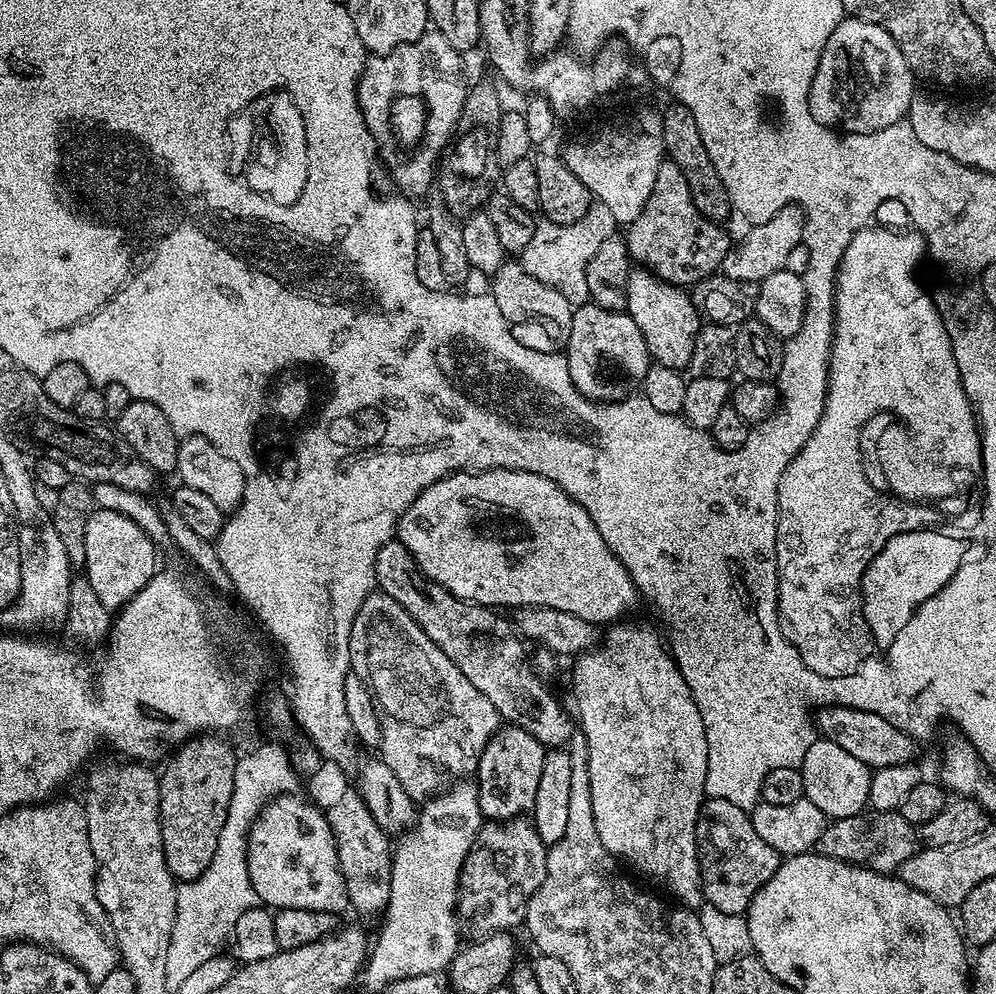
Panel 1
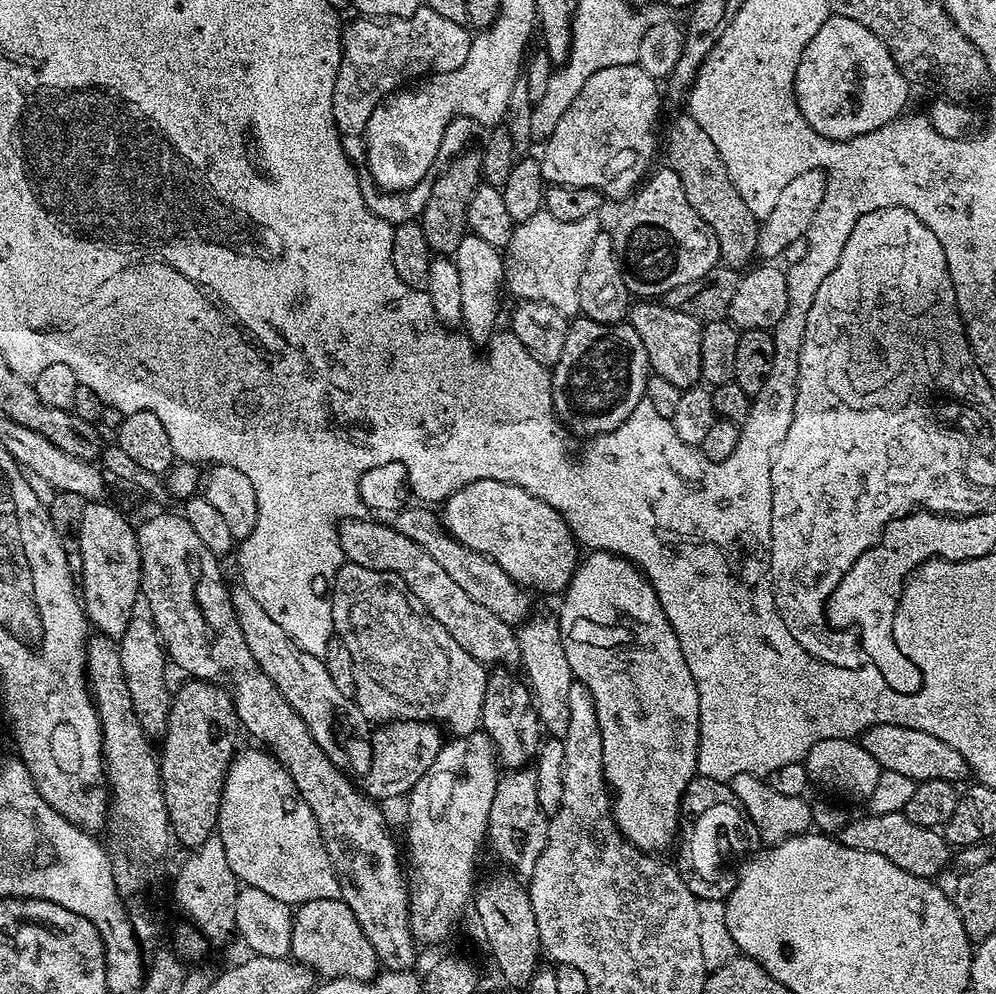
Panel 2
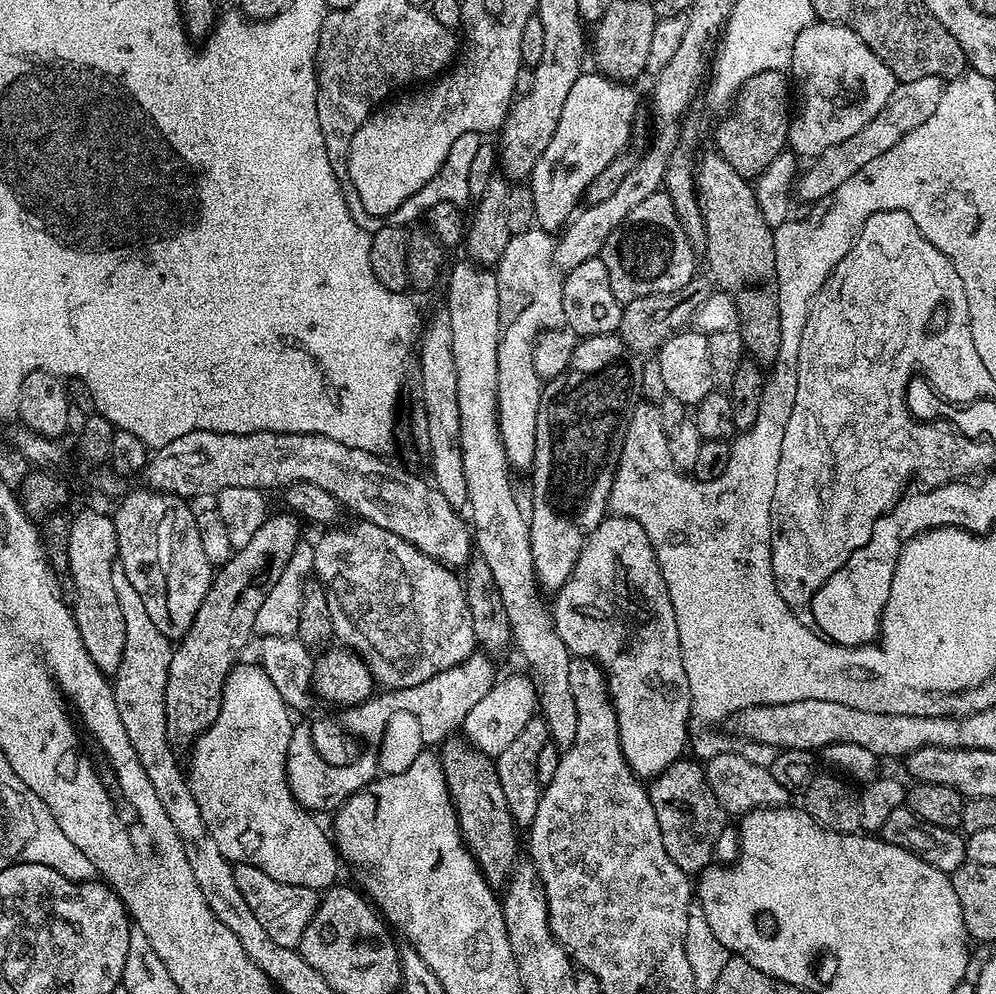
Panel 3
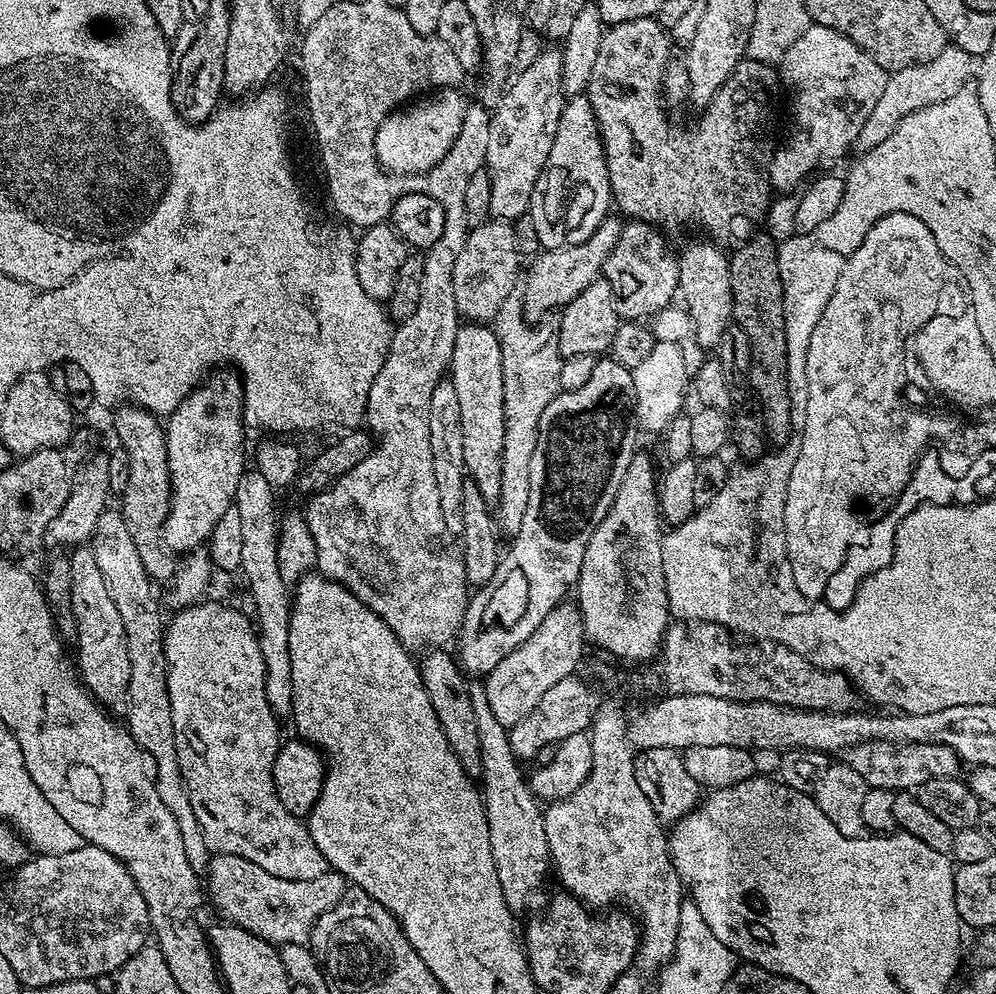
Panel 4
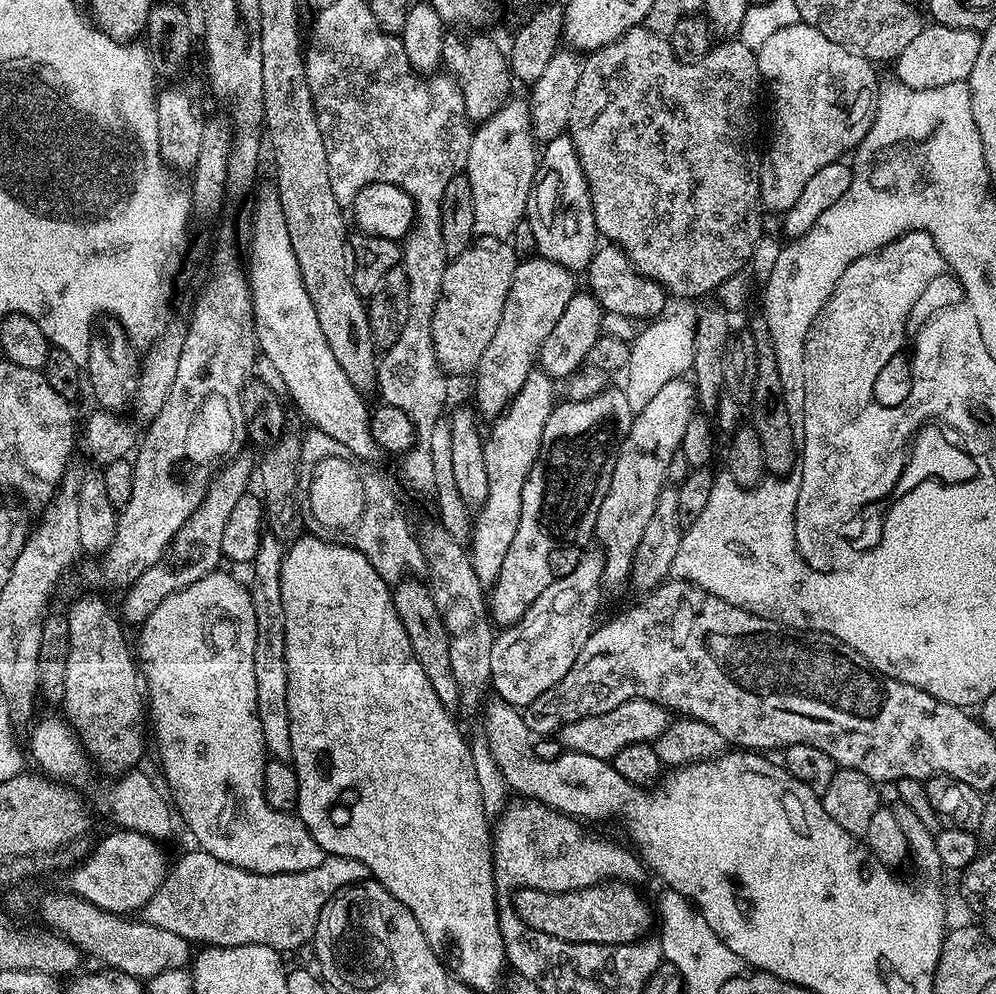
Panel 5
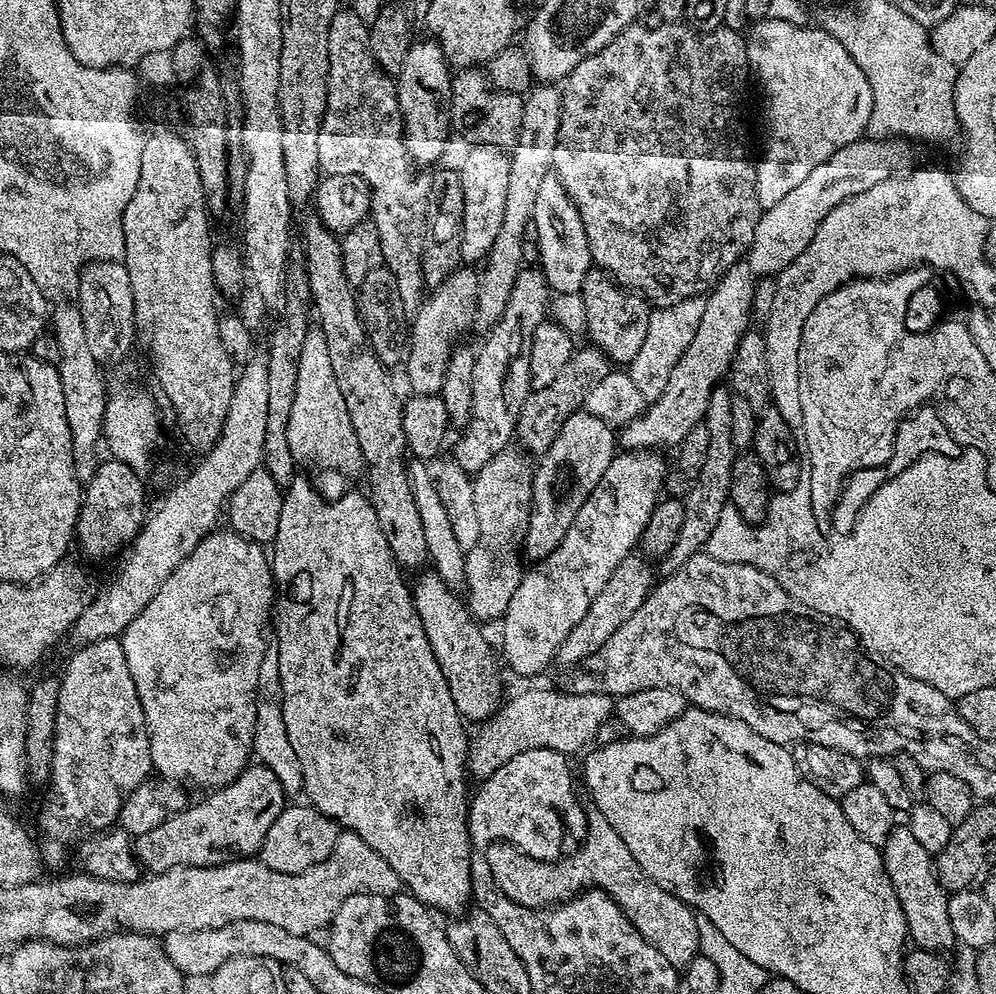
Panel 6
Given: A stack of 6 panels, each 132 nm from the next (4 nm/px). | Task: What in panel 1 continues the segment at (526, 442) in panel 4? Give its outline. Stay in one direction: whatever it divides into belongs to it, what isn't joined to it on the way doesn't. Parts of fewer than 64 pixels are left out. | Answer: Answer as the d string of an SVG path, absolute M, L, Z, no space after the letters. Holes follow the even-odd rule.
M593 202L586 214L578 218L578 222L555 224L549 220L537 223L530 242L518 254L518 263L524 267L530 278L538 278L538 282L546 282L546 286L554 286L566 302L574 306L589 303L586 290L586 266L590 266L590 258L598 251L598 246L606 238L617 231L618 225L614 214L605 204Z

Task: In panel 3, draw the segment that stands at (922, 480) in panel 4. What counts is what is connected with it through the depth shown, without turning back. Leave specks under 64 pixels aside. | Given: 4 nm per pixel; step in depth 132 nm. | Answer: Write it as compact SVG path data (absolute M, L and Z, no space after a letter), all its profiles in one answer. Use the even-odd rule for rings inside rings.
M935 490L907 491L902 499L885 514L883 523L876 528L875 539L864 551L852 557L848 568L833 576L825 585L824 591L812 599L810 613L811 623L815 625L821 636L833 644L841 644L847 648L862 648L871 645L880 634L880 619L886 606L886 598L890 598L890 582L894 582L894 566L898 566L900 551L912 539L915 524L921 529L952 528L952 512L944 512L943 496Z

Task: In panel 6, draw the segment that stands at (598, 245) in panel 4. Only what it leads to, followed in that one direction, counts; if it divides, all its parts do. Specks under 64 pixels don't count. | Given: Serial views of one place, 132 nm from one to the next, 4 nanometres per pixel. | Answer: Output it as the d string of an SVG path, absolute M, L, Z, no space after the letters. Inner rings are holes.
M536 266L521 267L518 278L514 280L514 290L510 290L510 298L506 302L506 310L502 310L502 318L487 333L484 345L479 345L474 362L474 410L467 426L459 433L460 441L456 444L454 459L458 466L469 474L475 474L479 468L486 466L503 448L513 443L519 411L533 390L530 382L530 342L534 330L545 323L549 311L550 289L544 273Z

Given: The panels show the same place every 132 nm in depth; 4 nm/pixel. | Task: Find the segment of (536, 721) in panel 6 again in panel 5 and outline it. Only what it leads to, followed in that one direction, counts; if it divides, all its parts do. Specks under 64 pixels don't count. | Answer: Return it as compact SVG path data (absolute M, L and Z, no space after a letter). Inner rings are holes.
M631 700L622 702L622 706L614 710L606 710L606 714L582 718L563 725L558 733L558 739L567 751L590 754L594 758L611 761L612 756L618 754L618 750L622 750L624 746L656 741L670 727L668 719L670 713L661 704L649 700Z

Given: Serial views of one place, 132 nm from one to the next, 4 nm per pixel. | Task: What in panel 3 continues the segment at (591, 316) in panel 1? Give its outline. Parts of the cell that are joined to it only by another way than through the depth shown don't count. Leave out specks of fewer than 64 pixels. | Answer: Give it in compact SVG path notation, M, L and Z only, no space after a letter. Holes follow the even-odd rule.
M619 335L610 336L586 336L577 343L574 350L574 358L570 358L570 366L566 366L566 370L562 374L558 374L550 381L547 381L540 389L540 405L538 406L538 434L536 435L536 449L534 450L534 462L530 469L532 475L532 512L530 508L530 519L528 521L528 529L530 530L530 546L534 556L534 570L536 571L536 583L545 593L555 594L559 592L570 574L574 570L574 562L578 562L578 554L582 554L582 546L590 538L593 530L599 526L609 511L608 499L610 498L610 490L614 482L614 474L616 467L620 461L622 454L622 446L624 445L624 435L628 429L630 418L634 414L637 404L641 403L642 393L640 391L640 373L641 365L636 365L637 357L623 343Z

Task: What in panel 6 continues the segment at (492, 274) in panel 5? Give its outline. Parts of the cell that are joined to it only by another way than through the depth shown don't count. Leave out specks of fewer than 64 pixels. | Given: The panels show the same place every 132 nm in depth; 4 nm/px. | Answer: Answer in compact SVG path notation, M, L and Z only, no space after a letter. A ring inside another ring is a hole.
M456 269L446 282L433 289L421 303L411 319L408 335L408 350L404 359L406 378L413 395L437 395L445 378L446 366L452 356L456 341L454 338L472 328L475 323L479 273Z

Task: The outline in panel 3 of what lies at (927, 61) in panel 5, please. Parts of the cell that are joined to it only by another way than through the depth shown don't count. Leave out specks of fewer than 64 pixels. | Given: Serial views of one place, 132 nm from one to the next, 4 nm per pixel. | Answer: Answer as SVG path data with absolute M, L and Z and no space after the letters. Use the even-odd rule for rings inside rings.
M939 76L918 78L914 82L905 84L897 83L894 94L890 94L890 102L886 102L886 106L882 106L880 113L870 118L870 122L866 122L866 126L862 126L858 134L850 134L846 142L838 142L838 146L830 146L830 150L826 150L809 163L812 165L805 172L803 169L794 188L795 195L800 195L808 206L827 200L834 194L834 190L838 190L838 186L842 186L842 182L846 182L846 178L854 178L854 174L858 174L862 166L874 162L874 158L886 154L890 146L898 146L898 142L902 142L902 138L910 134L910 130L922 126L922 122L926 122L926 118L930 118L930 114L938 110L938 101L942 98L944 86L945 81Z

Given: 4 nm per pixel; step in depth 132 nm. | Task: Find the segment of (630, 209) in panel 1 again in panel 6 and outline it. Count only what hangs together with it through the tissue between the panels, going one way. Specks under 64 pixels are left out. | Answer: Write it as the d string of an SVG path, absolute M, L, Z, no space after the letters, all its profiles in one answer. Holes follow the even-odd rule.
M549 174L538 189L532 222L537 226L537 244L540 247L538 267L544 273L549 289L562 295L579 292L586 274L593 271L592 255L586 242L582 218L572 199L566 194L566 186L562 186L562 182L554 174Z

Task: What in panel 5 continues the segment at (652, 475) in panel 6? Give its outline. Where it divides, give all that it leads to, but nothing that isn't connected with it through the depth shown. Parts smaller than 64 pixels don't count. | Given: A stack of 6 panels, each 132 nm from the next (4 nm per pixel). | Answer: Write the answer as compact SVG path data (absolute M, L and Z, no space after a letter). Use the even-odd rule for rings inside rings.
M581 555L576 561L574 570L570 570L566 578L553 580L550 586L546 586L546 590L542 590L542 594L538 594L538 598L534 598L530 610L526 610L526 614L518 623L505 627L501 631L504 633L501 636L499 633L493 639L490 650L490 674L492 675L490 688L493 693L496 691L501 696L499 699L505 705L508 703L526 706L534 702L538 694L546 694L546 690L550 690L558 682L562 682L562 678L566 678L570 666L574 666L578 654L582 654L582 646L586 646L586 642L592 637L597 627L596 611L600 608L600 587L605 587L605 584L603 555Z

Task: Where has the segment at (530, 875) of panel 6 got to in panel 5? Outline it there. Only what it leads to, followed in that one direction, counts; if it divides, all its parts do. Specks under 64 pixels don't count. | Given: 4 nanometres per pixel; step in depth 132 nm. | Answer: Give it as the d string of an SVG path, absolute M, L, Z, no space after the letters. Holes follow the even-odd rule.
M605 882L593 888L583 888L573 892L543 892L533 888L517 888L512 902L520 922L526 929L533 928L542 934L562 938L562 942L575 944L635 944L643 941L648 927L654 924L654 908L640 897L639 887L623 882Z

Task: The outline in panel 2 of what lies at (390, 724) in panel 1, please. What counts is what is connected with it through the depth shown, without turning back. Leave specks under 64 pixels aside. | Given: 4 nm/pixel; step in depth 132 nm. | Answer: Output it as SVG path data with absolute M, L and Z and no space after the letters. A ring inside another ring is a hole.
M346 562L336 571L332 593L336 595L336 619L332 627L340 624L338 632L344 632L341 642L350 650L352 665L356 667L355 699L365 721L426 720L445 729L448 727L453 737L469 736L481 727L480 711L486 698L489 669L466 654L466 650L446 634L446 626L433 618L392 573Z

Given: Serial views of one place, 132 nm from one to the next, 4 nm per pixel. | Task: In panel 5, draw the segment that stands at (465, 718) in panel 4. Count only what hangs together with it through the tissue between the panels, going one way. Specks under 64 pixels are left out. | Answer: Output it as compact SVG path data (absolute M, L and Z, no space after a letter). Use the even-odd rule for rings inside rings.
M406 578L395 585L392 601L398 610L398 618L402 618L402 626L406 626L406 636L414 646L414 656L422 662L422 670L426 670L426 678L430 678L430 686L434 686L434 694L449 710L460 708L460 687L454 682L454 674L450 670L450 638L446 634L446 626L442 622L442 614L438 614L436 603L432 597L431 587L420 578Z

